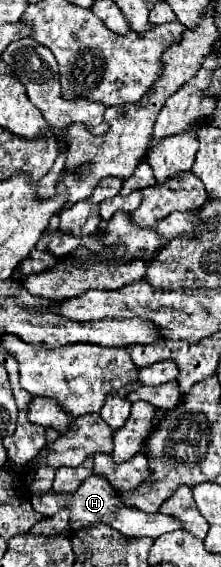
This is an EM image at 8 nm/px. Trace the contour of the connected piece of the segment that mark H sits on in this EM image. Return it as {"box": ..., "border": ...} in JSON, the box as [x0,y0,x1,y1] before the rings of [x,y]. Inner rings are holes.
{"box":[30,476,182,538],"border":[[[90,476],[88,480],[84,480],[84,484],[80,484],[80,488],[74,494],[56,494],[56,492],[44,492],[44,494],[32,494],[30,496],[30,504],[32,508],[36,508],[36,512],[40,512],[42,516],[54,516],[60,508],[68,508],[72,512],[72,530],[84,530],[84,528],[94,528],[96,524],[108,524],[110,528],[118,530],[122,536],[150,536],[150,538],[158,538],[164,532],[172,532],[182,528],[182,524],[166,514],[154,512],[154,514],[146,514],[142,510],[136,508],[128,508],[124,504],[120,504],[120,498],[116,496],[116,490],[102,478],[102,476]]]}

